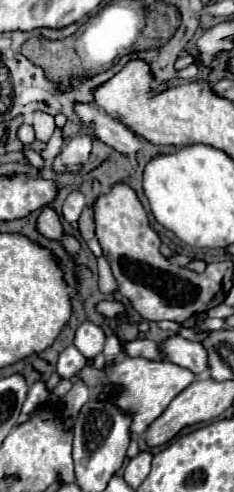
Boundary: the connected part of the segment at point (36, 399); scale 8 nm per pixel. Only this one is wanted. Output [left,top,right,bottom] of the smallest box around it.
[16,380,48,424]

